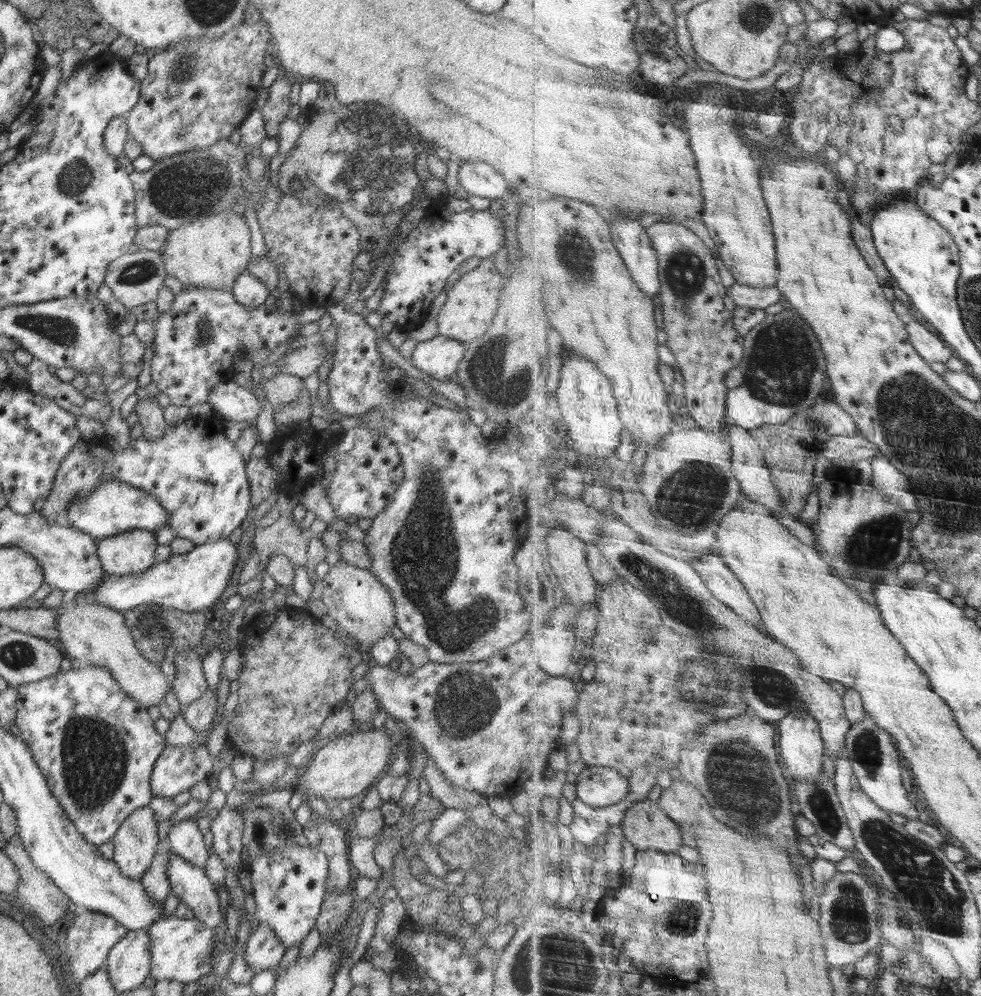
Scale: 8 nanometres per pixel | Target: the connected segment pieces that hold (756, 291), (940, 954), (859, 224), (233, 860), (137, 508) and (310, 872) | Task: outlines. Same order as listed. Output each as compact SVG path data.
M738 282L729 289L729 296L736 305L759 309L770 308L782 302L782 294L779 286L758 288Z
M925 937L919 940L919 947L928 962L946 979L958 979L963 976L961 964L956 960L952 949L943 942Z
M857 215L852 220L852 228L855 241L863 252L865 259L879 273L879 279L882 283L889 285L895 279L895 276L891 273L891 270L887 267L885 260L877 249L873 230L871 227L866 226L865 220L861 216Z
M223 807L218 816L212 819L211 830L214 844L211 853L216 853L224 862L226 868L237 870L237 876L243 869L242 849L244 817L236 809Z
M109 478L95 486L89 494L75 496L64 512L62 522L98 540L128 532L134 528L156 534L169 522L169 516L155 496L130 484L120 482L117 478Z
M286 846L280 852L262 852L251 862L249 874L256 904L255 919L260 923L266 923L274 931L286 951L293 946L299 946L308 932L315 928L316 917L320 914L322 903L328 893L325 885L328 874L326 855L315 847Z

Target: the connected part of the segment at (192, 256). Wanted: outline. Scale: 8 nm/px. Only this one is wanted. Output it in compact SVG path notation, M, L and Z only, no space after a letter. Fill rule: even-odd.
M220 212L198 218L169 232L161 255L169 275L175 276L184 286L232 290L234 281L247 272L251 259L250 230L237 213Z

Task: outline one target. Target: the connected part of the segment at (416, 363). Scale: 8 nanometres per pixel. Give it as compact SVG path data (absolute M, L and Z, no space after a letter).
M440 334L417 343L411 361L415 369L426 373L433 385L450 380L464 358L465 343Z

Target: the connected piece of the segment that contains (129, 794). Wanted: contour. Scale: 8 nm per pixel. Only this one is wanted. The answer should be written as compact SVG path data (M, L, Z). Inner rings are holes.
M83 663L78 669L58 671L48 678L29 682L28 684L24 683L15 689L18 692L15 726L20 731L20 738L28 745L37 766L46 777L50 792L58 799L60 806L64 809L64 814L75 824L76 830L89 844L99 848L102 844L112 841L119 826L131 812L143 806L149 806L153 795L150 786L153 766L167 745L165 736L156 731L154 722L148 715L147 708L141 707L140 704L128 696L127 692L116 682L116 679L106 667Z

